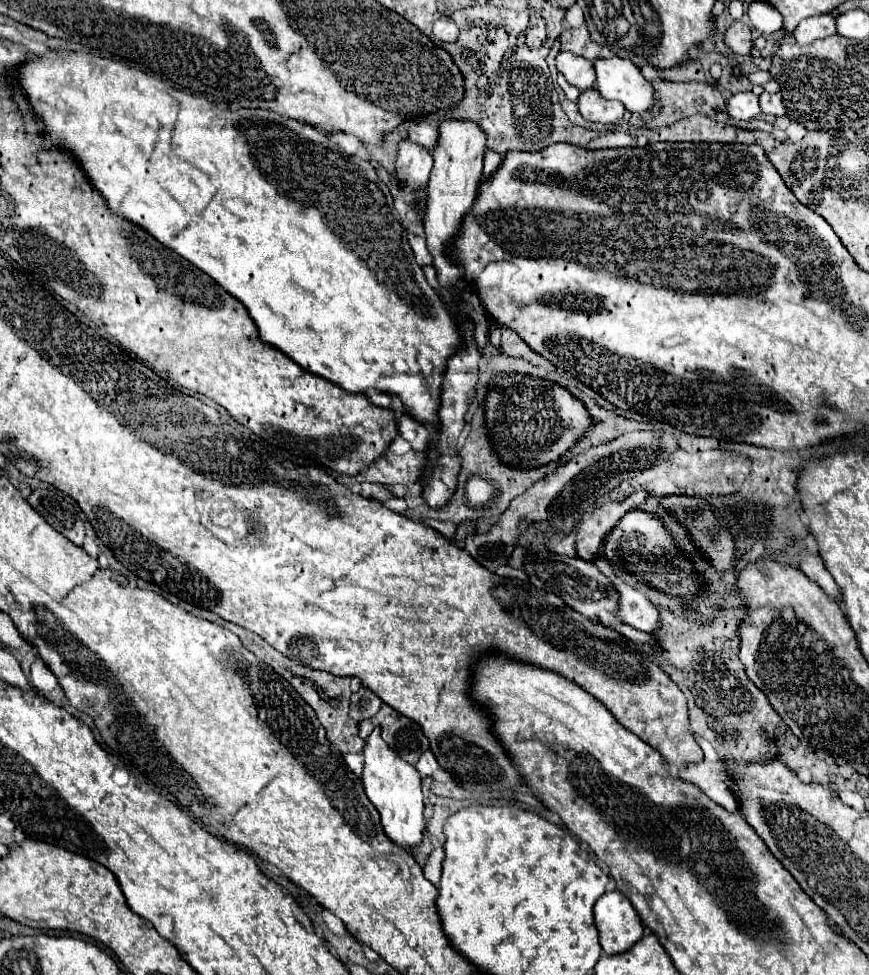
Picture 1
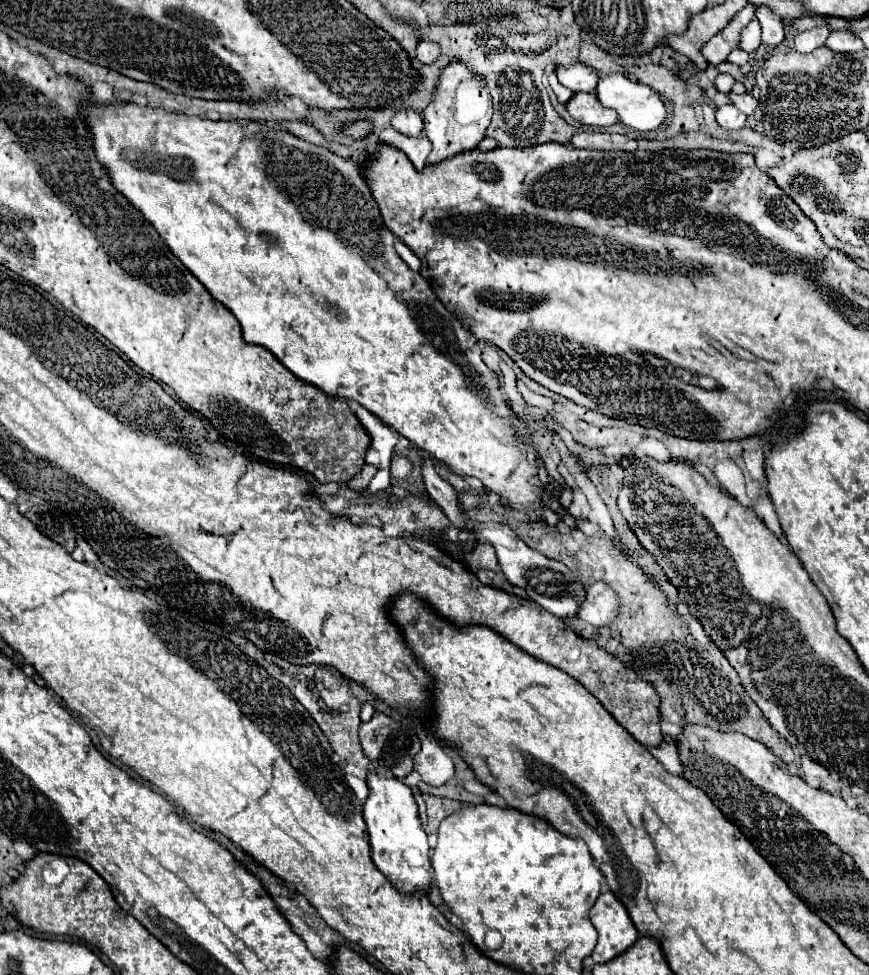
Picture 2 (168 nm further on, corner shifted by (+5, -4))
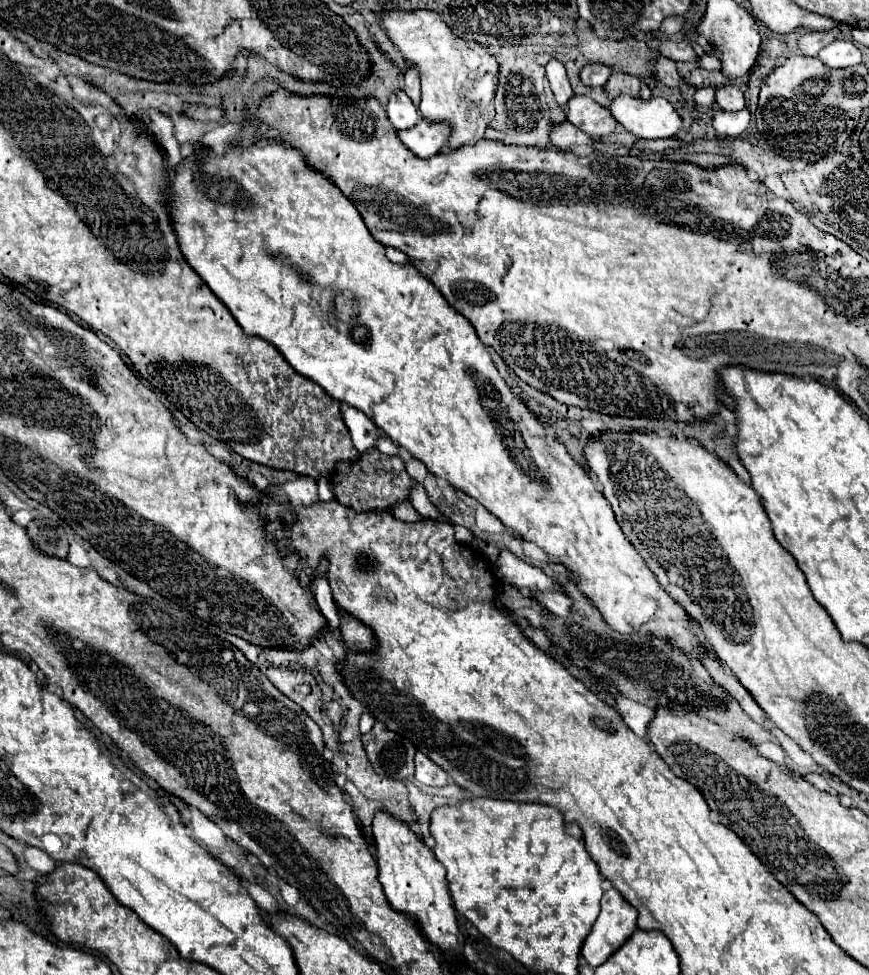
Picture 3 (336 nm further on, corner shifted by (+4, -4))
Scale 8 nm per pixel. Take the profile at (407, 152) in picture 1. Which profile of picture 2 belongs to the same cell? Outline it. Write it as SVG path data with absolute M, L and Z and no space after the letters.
M386 128L378 136L378 140L388 142L392 146L398 146L408 156L408 160L416 166L416 170L424 168L426 158L430 154L430 140L428 140L428 136L424 132L420 136L404 136L398 130L394 130L394 128Z

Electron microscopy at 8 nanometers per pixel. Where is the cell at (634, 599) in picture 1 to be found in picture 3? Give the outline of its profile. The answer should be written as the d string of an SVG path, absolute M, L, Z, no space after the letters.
M545 592L545 594L535 594L535 600L539 600L541 604L547 606L547 610L555 612L557 616L561 614L569 614L569 606L573 606L571 598L565 598L565 594L561 592Z

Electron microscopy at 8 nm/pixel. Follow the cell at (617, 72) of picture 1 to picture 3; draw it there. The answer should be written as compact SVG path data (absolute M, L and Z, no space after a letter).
M619 94L609 106L613 118L637 138L671 138L681 128L681 118L669 100L651 96L649 100Z

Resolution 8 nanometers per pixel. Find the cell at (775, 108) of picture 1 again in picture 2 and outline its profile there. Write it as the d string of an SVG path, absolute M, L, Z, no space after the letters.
M728 94L728 98L730 98L730 102L738 108L738 110L742 110L746 116L750 116L756 108L758 108L758 102L756 102L756 98L752 96L752 94L740 94L740 96L736 96L736 94Z

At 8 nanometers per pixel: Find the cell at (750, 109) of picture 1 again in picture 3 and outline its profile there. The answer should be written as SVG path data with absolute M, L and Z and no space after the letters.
M717 110L713 116L713 128L717 130L719 136L739 136L745 132L751 116L749 110L739 110L739 112L727 112L727 110Z

